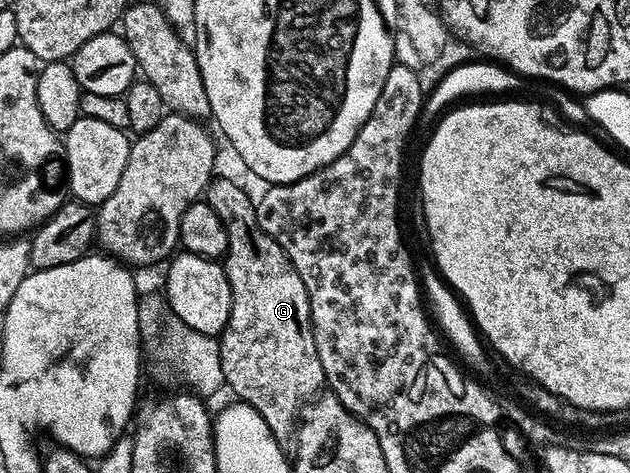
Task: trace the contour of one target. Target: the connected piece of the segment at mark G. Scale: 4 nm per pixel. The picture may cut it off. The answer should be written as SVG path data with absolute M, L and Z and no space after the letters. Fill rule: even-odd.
M211 178L206 186L204 201L216 209L216 217L224 221L224 233L228 233L228 249L224 256L224 266L228 285L232 293L232 309L228 313L226 327L218 339L218 352L222 377L227 388L235 391L237 398L247 403L272 429L279 441L286 441L296 430L296 420L304 404L315 398L323 390L326 378L316 353L316 341L310 324L310 306L304 281L284 253L284 249L264 229L260 229L258 209L255 200L238 183L230 179Z

